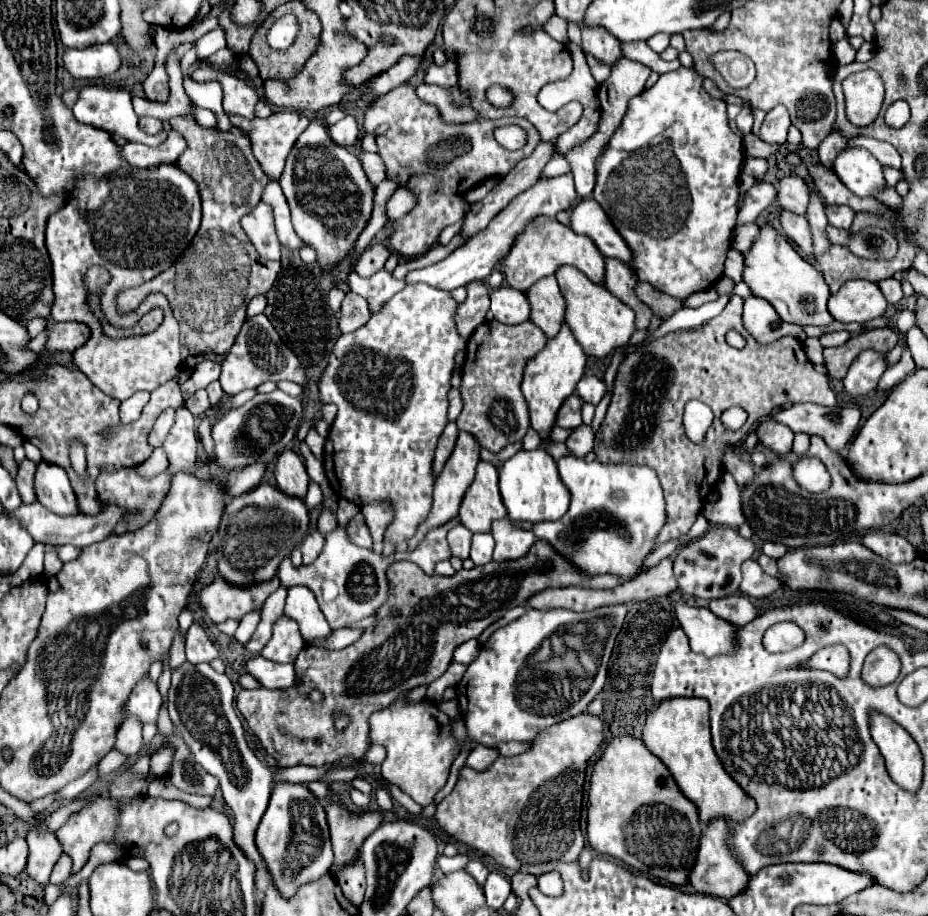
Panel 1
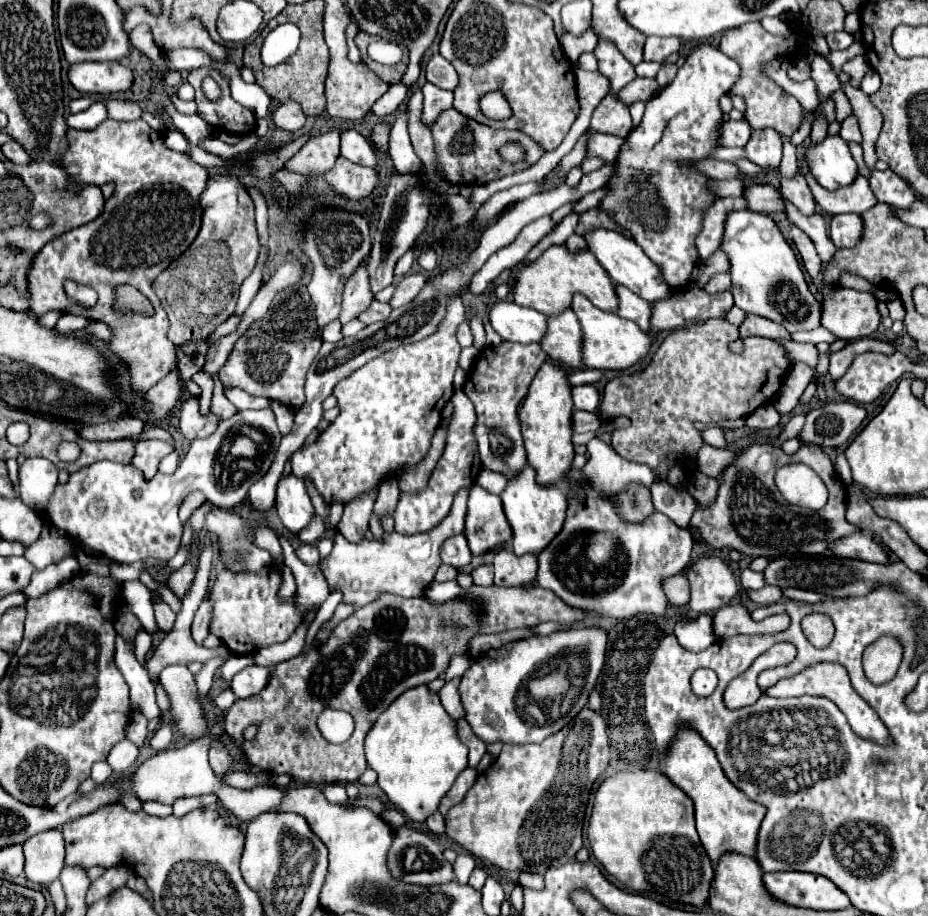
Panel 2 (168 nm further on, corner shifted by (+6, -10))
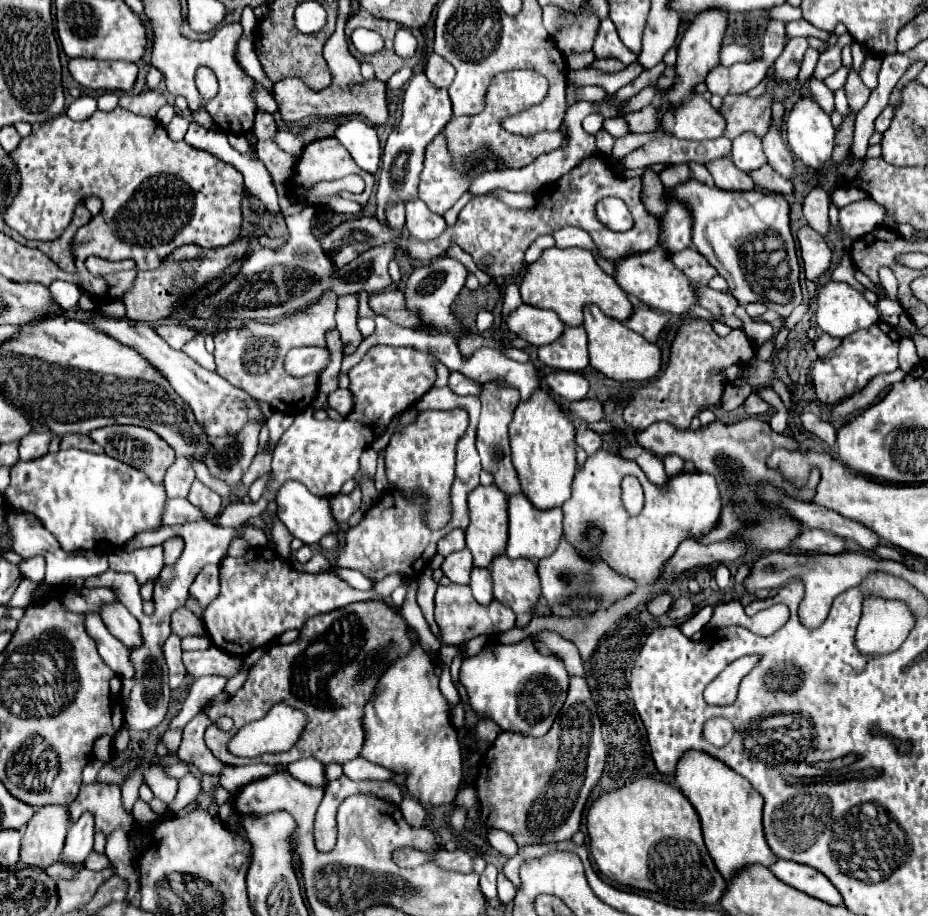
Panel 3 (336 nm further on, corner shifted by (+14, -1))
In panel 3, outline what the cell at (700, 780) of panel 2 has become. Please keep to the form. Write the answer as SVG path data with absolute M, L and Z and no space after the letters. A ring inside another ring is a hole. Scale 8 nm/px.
M686 753L680 759L674 781L680 785L680 791L686 795L686 799L698 809L708 853L726 881L730 881L744 867L770 867L778 861L764 837L762 797L744 777L740 777L722 761L716 761L714 757L710 759L706 753Z

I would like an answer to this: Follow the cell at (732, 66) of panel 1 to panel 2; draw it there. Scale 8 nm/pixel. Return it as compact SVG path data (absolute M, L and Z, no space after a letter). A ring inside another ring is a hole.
M710 44L696 46L688 56L684 66L678 70L672 84L660 90L648 100L644 116L636 128L630 130L624 144L620 146L616 158L616 170L606 184L606 196L600 202L600 210L606 212L620 228L628 230L634 242L644 250L644 254L660 268L662 278L672 290L688 286L690 274L696 268L700 256L696 250L696 236L702 232L704 212L718 200L718 194L710 188L710 176L702 174L694 164L706 160L720 146L722 132L722 110L718 106L720 96L730 92L730 88L740 78L740 66L736 60L722 54Z

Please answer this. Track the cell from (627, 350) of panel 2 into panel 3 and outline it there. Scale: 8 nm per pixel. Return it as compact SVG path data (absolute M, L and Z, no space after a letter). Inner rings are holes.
M596 305L584 309L584 329L588 333L590 365L608 379L618 383L648 383L658 377L662 367L662 351L658 345L646 341L638 333L632 333L632 329L624 323L600 313Z

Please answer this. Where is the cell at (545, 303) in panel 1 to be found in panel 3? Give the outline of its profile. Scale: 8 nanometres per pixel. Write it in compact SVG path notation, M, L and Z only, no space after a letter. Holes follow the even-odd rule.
M568 327L564 337L552 345L542 345L538 357L554 369L584 371L588 367L588 341L584 327Z

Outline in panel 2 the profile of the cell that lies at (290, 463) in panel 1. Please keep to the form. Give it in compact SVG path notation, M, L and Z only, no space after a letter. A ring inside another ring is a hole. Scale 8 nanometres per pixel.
M294 474L280 478L276 492L276 512L282 524L294 534L298 534L310 522L310 518L314 516L314 506L302 478Z

